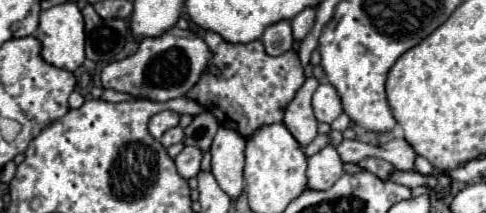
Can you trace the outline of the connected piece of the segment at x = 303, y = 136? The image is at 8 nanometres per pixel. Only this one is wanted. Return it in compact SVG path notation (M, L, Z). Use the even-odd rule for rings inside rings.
M314 77L306 79L306 83L294 95L292 103L286 107L286 113L284 113L282 123L288 127L288 131L294 135L294 139L302 145L302 149L306 149L318 135L316 133L318 121L312 111L312 95L318 85L320 85L318 79L314 79Z

